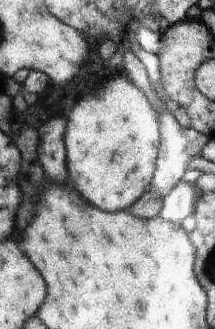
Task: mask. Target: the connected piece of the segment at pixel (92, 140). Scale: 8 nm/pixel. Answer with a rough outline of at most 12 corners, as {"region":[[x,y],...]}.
{"region":[[124,73],[66,122],[67,170],[115,212],[148,191],[158,116]]}

